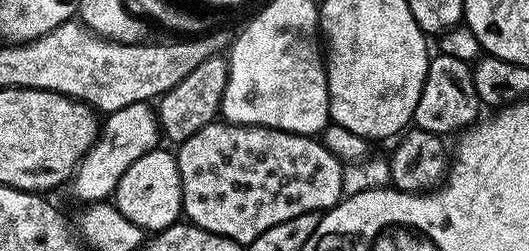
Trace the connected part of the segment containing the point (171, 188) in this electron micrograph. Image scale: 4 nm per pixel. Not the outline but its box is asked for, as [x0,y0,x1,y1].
[114,150,182,234]

